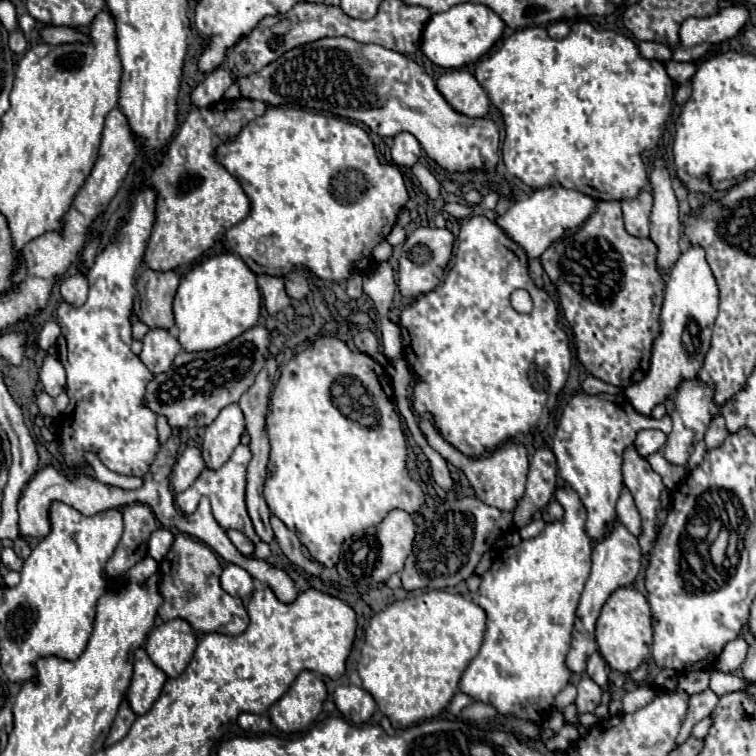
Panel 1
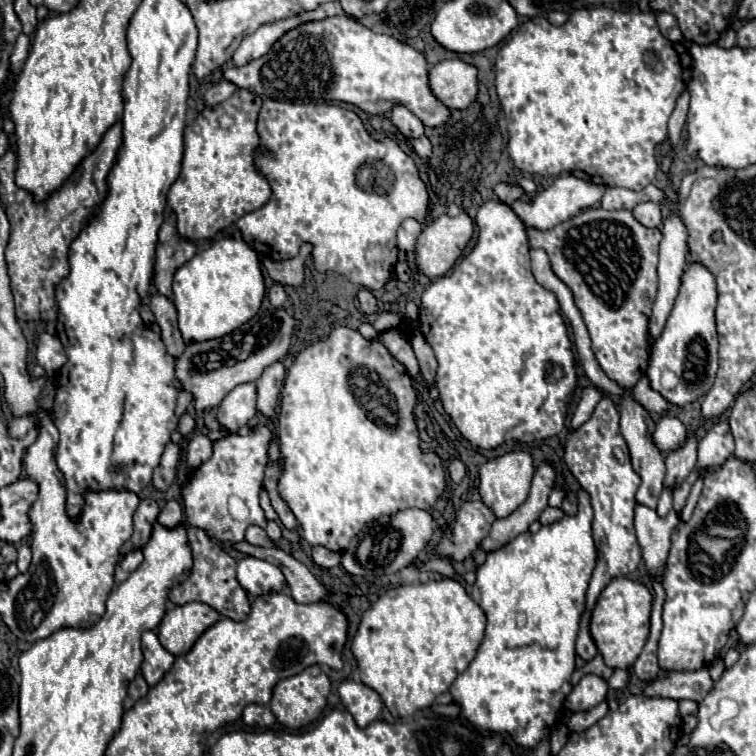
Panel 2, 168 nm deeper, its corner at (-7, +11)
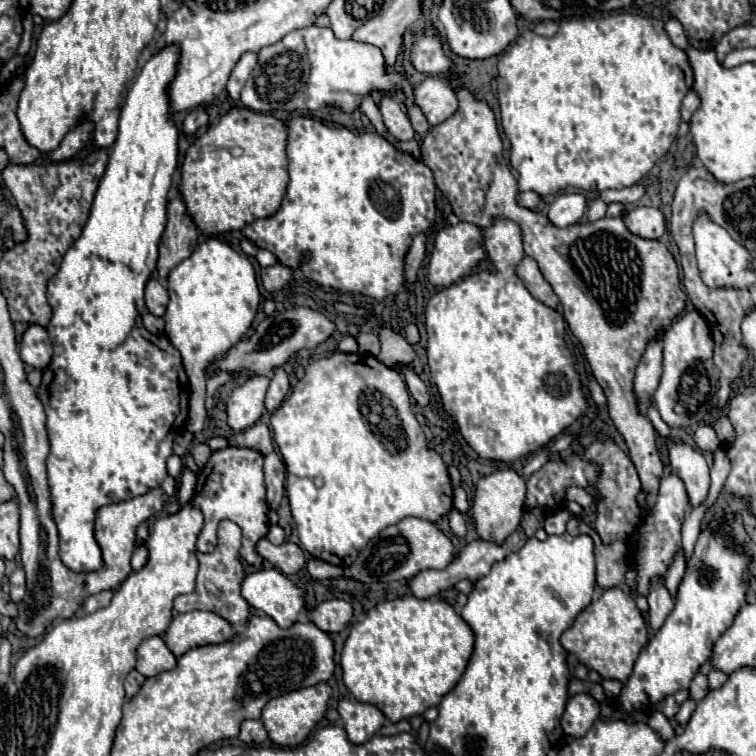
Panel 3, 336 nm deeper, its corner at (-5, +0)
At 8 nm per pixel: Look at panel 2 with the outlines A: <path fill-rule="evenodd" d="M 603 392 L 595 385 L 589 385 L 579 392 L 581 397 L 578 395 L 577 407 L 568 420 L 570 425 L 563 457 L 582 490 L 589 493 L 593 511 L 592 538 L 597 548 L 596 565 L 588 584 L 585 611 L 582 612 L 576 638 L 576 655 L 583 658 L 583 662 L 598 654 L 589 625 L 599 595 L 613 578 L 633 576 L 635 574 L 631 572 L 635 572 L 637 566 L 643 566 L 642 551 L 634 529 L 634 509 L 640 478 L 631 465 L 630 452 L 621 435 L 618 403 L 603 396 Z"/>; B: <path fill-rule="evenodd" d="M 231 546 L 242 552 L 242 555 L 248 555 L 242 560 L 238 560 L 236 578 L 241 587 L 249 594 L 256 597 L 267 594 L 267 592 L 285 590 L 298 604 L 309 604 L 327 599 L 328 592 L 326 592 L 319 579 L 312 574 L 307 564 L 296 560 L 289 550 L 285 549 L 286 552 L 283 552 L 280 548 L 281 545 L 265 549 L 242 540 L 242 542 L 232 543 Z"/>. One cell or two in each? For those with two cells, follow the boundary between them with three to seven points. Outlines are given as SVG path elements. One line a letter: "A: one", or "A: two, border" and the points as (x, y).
A: two, border (602, 395), (590, 416), (576, 428), (569, 428)
B: two, border (248, 555), (264, 559), (276, 565), (284, 577), (285, 589)

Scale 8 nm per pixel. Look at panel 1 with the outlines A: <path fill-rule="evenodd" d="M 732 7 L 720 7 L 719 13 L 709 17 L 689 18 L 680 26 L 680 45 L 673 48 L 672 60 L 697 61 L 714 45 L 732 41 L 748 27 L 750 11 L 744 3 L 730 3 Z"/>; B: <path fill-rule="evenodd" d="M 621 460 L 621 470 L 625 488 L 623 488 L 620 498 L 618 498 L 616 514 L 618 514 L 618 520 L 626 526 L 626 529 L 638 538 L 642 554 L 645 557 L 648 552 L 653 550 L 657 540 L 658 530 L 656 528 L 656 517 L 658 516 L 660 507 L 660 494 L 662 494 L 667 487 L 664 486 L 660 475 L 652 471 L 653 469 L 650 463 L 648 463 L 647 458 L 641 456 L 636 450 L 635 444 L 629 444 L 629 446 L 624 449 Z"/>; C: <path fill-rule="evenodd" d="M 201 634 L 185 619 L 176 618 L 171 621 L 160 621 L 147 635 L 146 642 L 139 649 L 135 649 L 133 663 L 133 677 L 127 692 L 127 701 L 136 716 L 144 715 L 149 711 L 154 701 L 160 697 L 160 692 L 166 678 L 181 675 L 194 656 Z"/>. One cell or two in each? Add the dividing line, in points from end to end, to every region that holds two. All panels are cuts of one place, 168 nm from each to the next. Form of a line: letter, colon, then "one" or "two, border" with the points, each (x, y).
A: one
B: two, border (625, 488), (631, 495), (641, 520), (642, 531), (638, 537)
C: two, border (143, 646), (142, 648), (147, 656), (167, 677)

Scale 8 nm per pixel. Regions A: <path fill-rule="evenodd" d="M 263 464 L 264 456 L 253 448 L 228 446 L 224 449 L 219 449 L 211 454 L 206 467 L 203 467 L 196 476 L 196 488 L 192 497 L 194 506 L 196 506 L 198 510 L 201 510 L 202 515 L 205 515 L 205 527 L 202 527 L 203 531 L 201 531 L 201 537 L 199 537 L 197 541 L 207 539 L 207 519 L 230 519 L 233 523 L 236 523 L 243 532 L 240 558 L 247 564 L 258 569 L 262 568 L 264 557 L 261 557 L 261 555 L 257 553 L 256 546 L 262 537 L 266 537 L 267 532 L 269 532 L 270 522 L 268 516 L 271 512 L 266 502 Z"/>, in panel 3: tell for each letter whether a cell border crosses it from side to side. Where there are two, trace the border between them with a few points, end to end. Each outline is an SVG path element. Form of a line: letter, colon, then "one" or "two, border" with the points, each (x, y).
A: one

